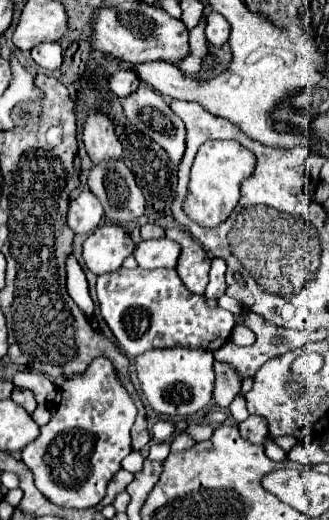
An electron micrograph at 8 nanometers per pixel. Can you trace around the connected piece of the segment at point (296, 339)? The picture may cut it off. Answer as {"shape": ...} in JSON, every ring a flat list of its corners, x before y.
{"shape":[[249,314,249,318,247,318,247,326,249,326,249,328,255,332,255,336,257,336,257,342,255,342,253,346,241,347,228,341,221,347,221,350,213,352,215,360,233,366,241,380,247,380,247,378,255,376,255,372,257,372,267,360,277,358,277,356,283,356,283,354,287,354,289,350,303,346,305,340,307,340,307,334,301,334,299,330,289,330,289,328,275,326,275,324,267,322,267,320,265,320,263,316,259,316,259,314]]}

